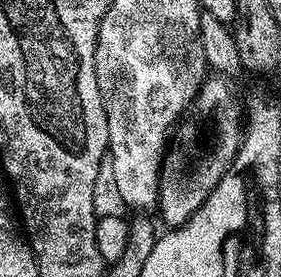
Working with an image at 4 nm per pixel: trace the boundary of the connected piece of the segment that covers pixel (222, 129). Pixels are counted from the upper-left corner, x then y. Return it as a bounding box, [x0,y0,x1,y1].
[156,76,243,227]

